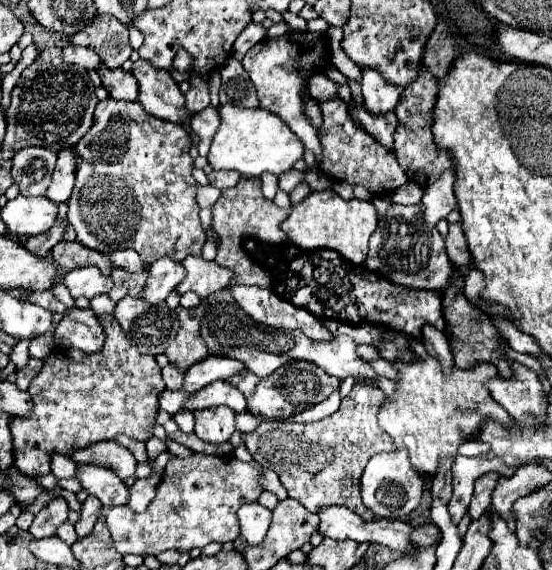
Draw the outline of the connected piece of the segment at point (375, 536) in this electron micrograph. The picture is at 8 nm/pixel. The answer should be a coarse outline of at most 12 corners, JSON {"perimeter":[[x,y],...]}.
{"perimeter":[[344,506],[320,508],[320,534],[416,554],[412,526],[364,522]]}

